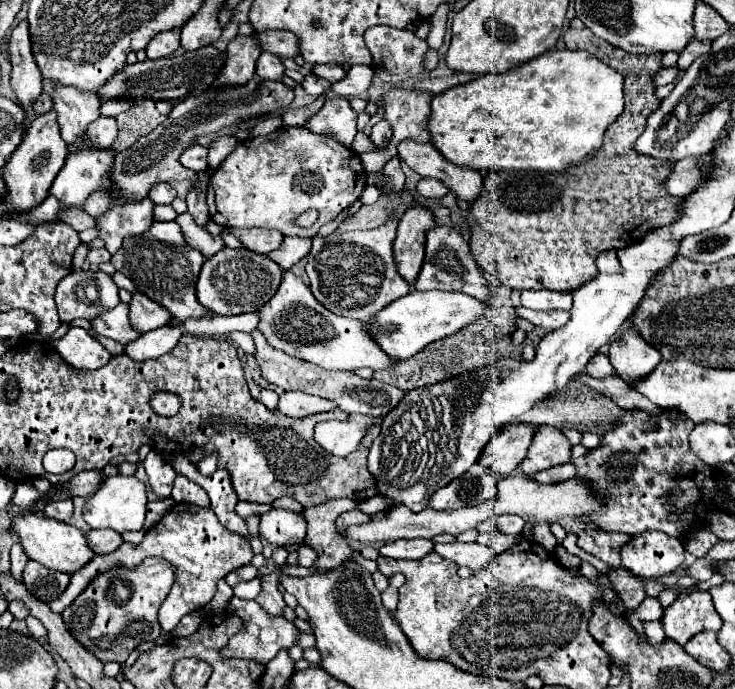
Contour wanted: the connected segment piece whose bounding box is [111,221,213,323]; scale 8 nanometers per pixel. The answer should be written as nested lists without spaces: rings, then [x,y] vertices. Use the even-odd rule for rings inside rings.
[[[155,221],[151,225],[151,229],[145,231],[145,235],[125,239],[121,251],[117,251],[111,257],[111,263],[117,271],[121,271],[125,277],[129,277],[141,293],[145,293],[149,299],[153,299],[161,307],[165,307],[171,313],[171,317],[179,323],[183,323],[187,319],[213,317],[213,313],[207,311],[195,297],[195,293],[197,293],[195,285],[197,285],[197,277],[199,277],[203,261],[205,261],[205,257],[201,255],[201,251],[193,249],[185,241],[183,231],[175,221],[171,221],[171,223]]]

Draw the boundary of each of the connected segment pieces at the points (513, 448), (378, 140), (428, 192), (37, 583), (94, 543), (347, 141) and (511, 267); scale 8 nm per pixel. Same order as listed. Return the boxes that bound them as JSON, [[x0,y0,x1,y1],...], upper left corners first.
[[479,423,535,477],[369,121,391,149],[417,177,449,199],[21,561,69,603],[87,529,123,555],[305,97,357,147],[471,19,681,291]]

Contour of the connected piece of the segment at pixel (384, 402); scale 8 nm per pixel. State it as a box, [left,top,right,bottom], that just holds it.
[251,331,403,417]

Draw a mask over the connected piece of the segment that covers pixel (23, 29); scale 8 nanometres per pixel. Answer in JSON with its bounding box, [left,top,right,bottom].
[9,21,41,123]

